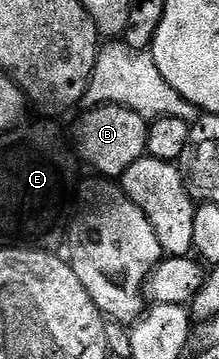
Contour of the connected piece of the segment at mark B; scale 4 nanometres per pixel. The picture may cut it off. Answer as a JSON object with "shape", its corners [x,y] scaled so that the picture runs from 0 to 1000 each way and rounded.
{"shape":[[[516,292],[416,298],[388,315],[356,354],[356,421],[466,485],[452,490],[553,493],[671,429],[685,343],[639,315]]]}

